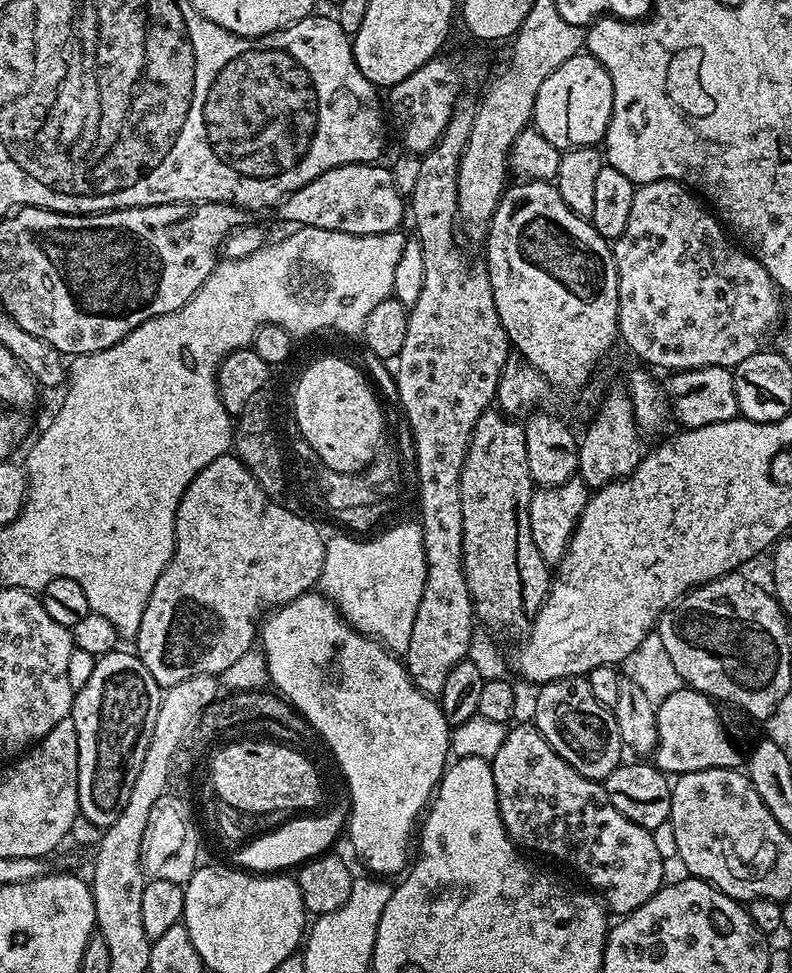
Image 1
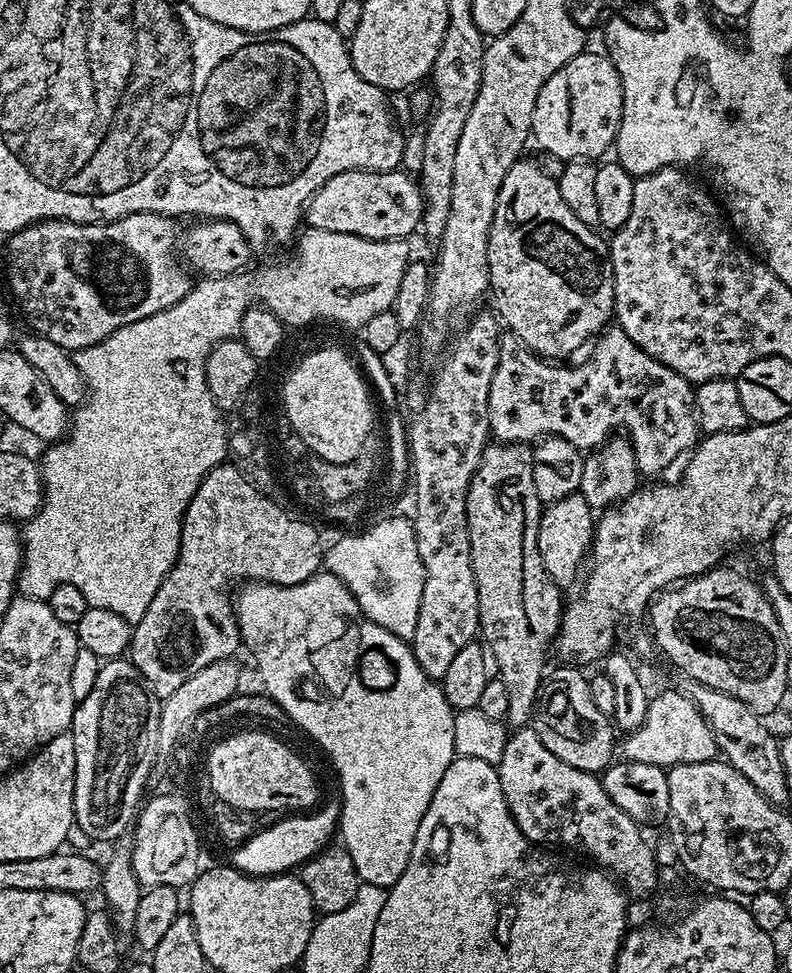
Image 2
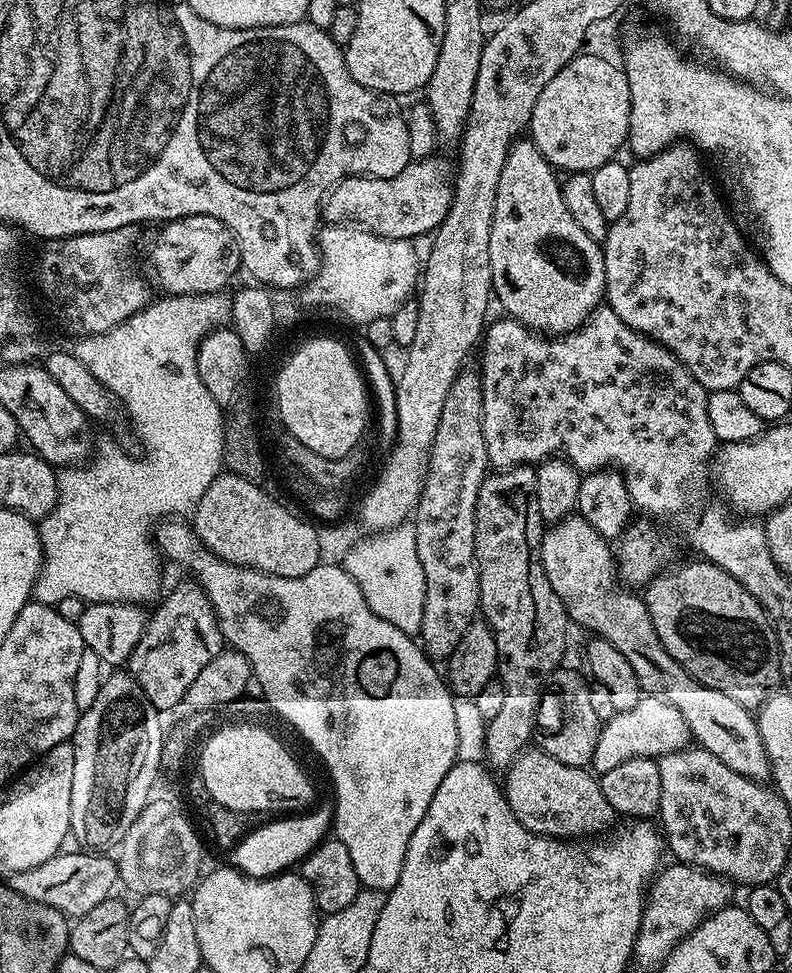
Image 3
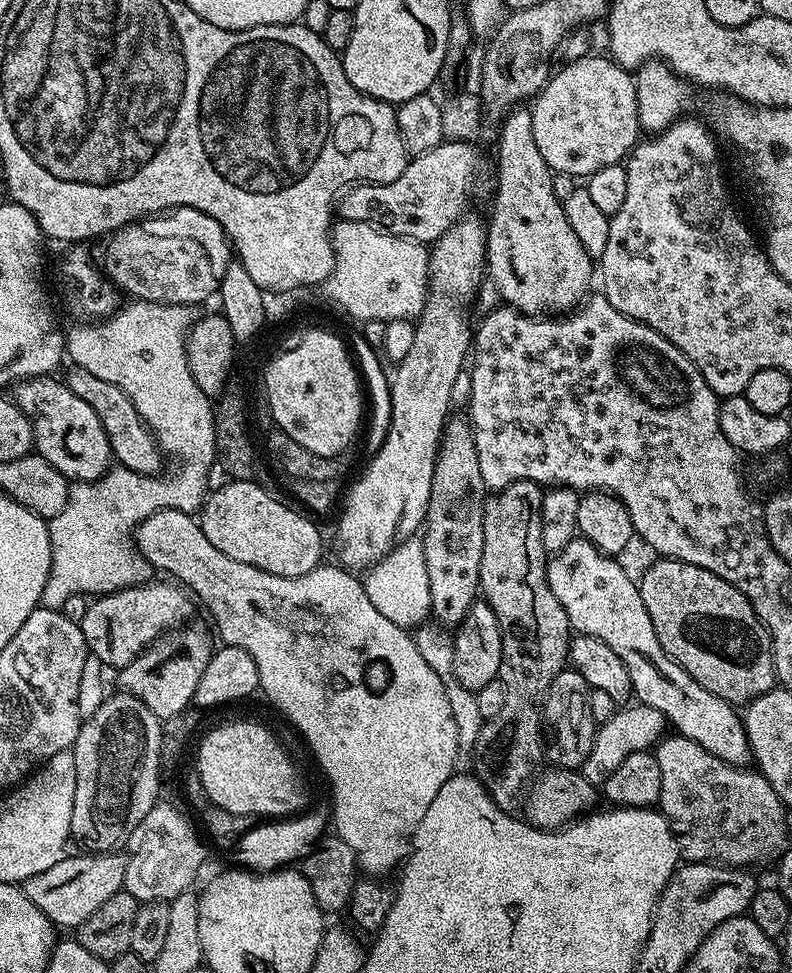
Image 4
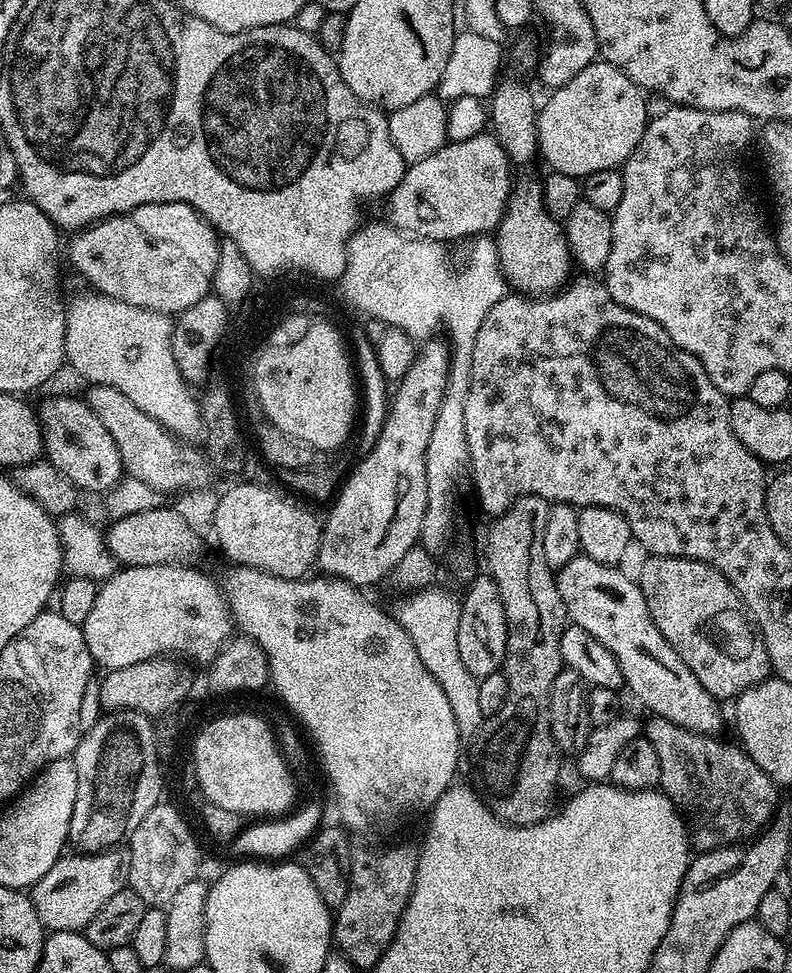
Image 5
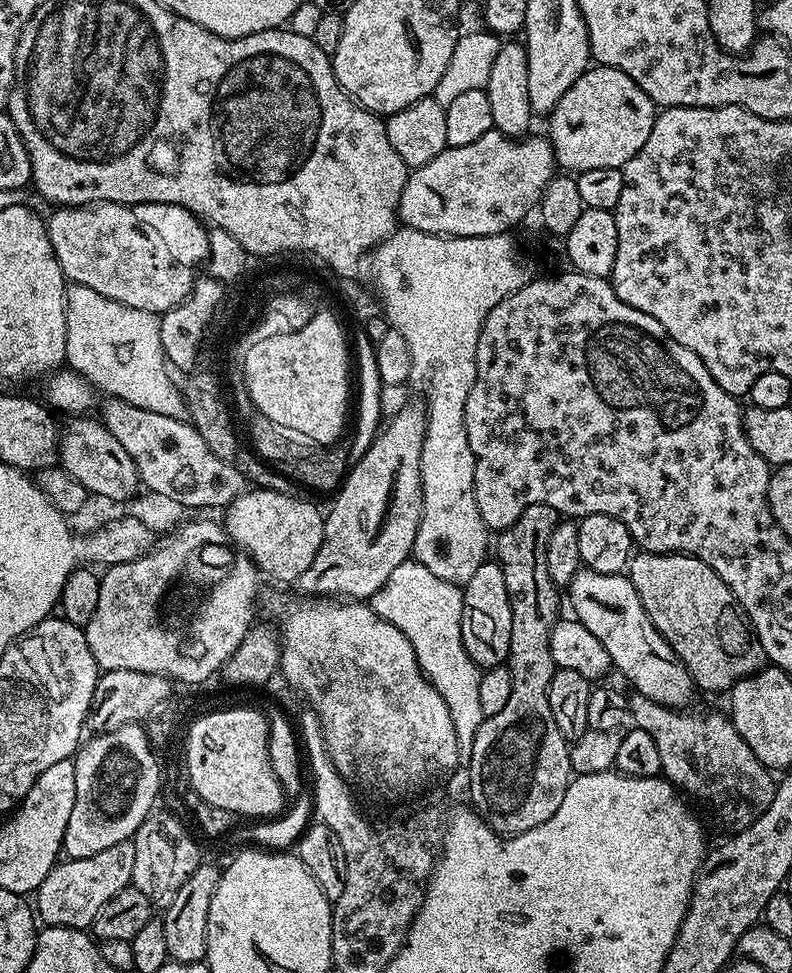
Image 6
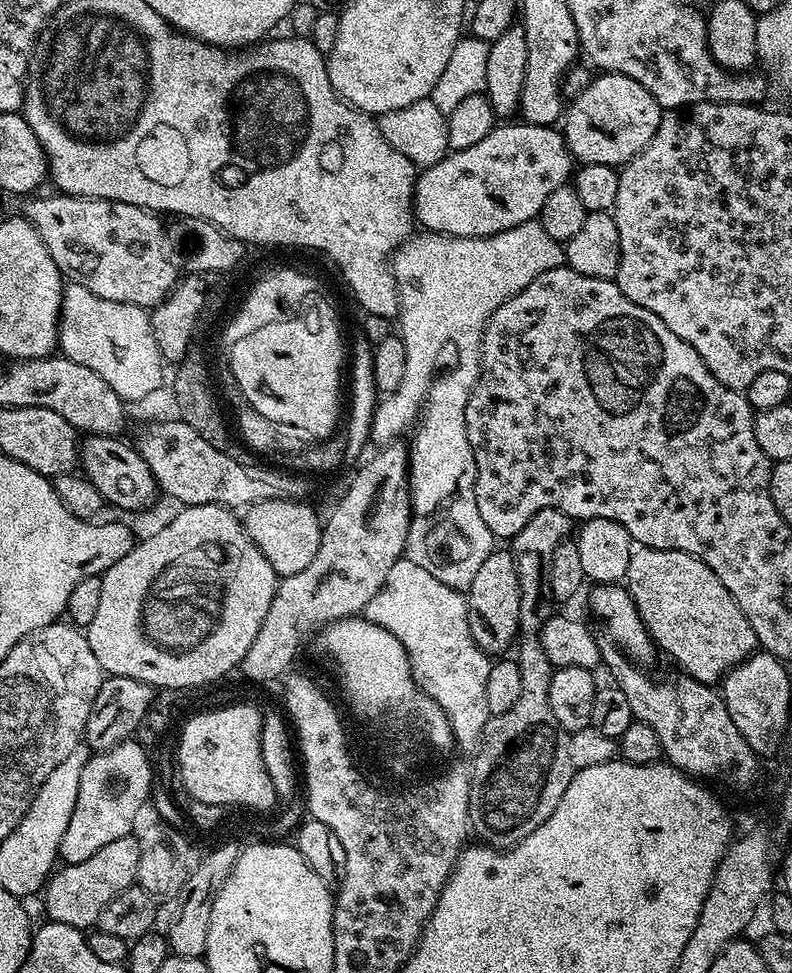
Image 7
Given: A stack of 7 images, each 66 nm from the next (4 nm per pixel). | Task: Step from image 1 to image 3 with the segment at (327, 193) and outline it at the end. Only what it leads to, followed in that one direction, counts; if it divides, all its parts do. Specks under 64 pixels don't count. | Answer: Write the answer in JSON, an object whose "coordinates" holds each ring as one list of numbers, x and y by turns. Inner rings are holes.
{"coordinates":[[429,158,410,162,402,174,389,180,373,176,348,176,339,180,324,198,322,220,325,225,347,224,364,228,375,236,391,240,415,241,416,236,435,233,452,206,454,172,444,160]]}

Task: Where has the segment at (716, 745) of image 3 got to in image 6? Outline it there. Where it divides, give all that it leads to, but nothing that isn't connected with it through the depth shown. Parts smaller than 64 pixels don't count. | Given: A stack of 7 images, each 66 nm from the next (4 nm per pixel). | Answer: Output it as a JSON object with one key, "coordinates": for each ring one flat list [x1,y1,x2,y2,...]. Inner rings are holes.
{"coordinates":[[581,567,580,572,574,574,574,578,568,583,566,600,567,603,568,600,572,603,571,615,580,620,582,626,586,626,586,630,590,630,590,634,594,634,594,638,598,638,598,642,602,642,602,646,606,646,606,654,610,654,612,659,612,668,620,671,636,687,635,691,639,695,650,698,667,708,684,710,691,705,688,703,691,702,692,695,697,695,698,692,696,685,692,682,692,675,686,670,682,658,678,658,678,654,674,654,674,650,668,645,666,638,662,638,662,634,658,634,654,622,650,622,650,614,646,614,646,610,638,598,638,590,634,590,632,581,628,579,627,575,598,574,594,570]]}

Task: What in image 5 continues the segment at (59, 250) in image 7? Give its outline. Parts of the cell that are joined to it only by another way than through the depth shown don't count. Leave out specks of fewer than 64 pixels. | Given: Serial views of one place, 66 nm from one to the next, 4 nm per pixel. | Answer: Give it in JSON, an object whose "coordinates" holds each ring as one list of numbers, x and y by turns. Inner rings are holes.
{"coordinates":[[150,203,146,206,136,207,130,212,120,213,116,216,110,216,102,221,97,221,79,232,73,233,70,244,66,246,66,256,70,258,71,264,77,272,95,288,97,293,103,296,112,297,118,301,125,301,127,304,138,306,142,309,152,309,155,312,162,312,174,316,186,311,195,302,200,302,202,298,209,295,211,291,214,271,217,270,218,258,220,257,220,238,216,230,199,212,193,210,188,203]]}

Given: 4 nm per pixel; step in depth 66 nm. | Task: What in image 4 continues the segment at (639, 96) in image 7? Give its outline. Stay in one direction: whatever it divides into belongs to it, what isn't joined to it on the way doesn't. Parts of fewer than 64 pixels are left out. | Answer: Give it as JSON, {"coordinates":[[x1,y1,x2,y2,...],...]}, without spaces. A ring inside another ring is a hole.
{"coordinates":[[589,54,567,61,563,66,565,68,561,72,559,69,548,81,548,85,540,91,540,95,531,101,534,142,542,153,542,158,546,158,546,166,553,174,587,178,602,170,602,166,621,163,641,139,636,81,629,69,620,67,615,60,604,54]]}

